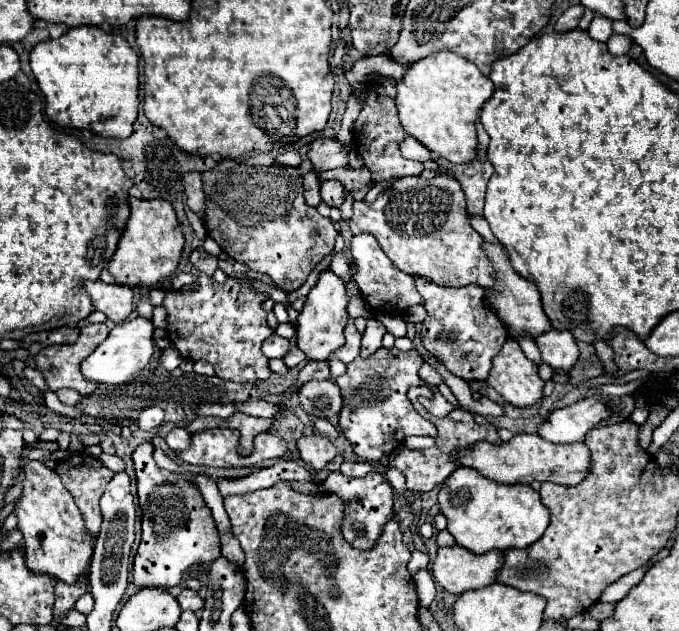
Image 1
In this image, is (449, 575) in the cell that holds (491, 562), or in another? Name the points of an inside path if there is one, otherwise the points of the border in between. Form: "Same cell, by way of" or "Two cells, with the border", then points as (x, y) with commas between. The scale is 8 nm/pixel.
Same cell, by way of (470, 566)

